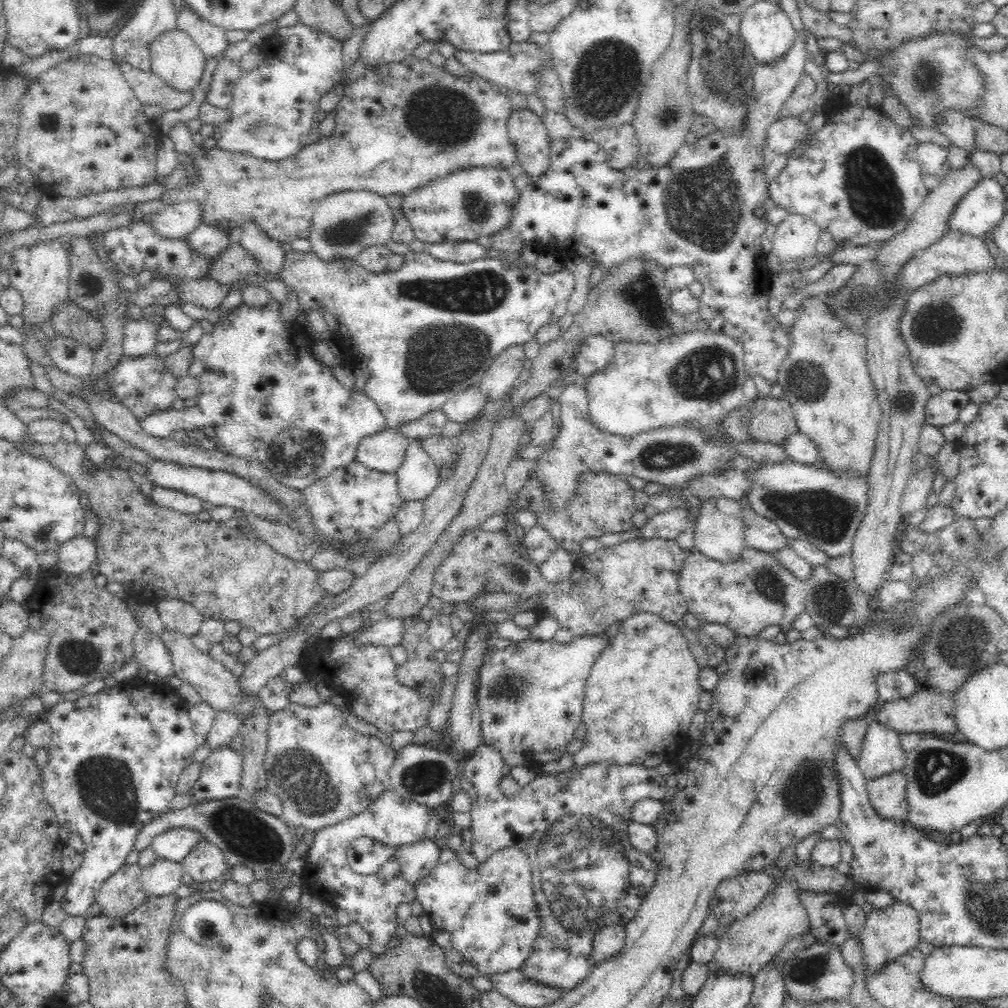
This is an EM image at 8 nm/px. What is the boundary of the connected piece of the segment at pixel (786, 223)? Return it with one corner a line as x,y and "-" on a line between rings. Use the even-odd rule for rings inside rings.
789,213
777,224
774,252
783,262
808,261
817,257
821,228
803,214

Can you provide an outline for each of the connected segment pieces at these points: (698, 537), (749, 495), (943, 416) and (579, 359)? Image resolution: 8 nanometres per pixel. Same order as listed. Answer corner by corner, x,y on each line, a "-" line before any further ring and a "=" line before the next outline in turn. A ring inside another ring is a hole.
724,497
703,500
699,515
692,526
695,532
692,548
699,550
706,558
720,564
738,562
743,550
747,547
743,533
744,523
741,517
741,508
736,500
=
794,461
761,463
757,468
744,471
749,482
745,494
748,505
760,516
774,522
785,537
809,542
823,550
828,557
846,555
851,552
856,529
867,507
866,478
858,478
851,472
844,476
834,476
823,467
814,468
814,466
=
943,390
937,396
930,396
925,404
925,424
939,427
954,422
960,410
969,402
968,394
956,390
=
593,334
580,343
578,356
574,357
574,369
581,380
601,371
612,360
615,344
601,334

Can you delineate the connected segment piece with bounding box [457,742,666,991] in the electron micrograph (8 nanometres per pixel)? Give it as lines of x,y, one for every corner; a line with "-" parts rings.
481,742
468,756
462,766
462,774
457,778
460,790
472,797
472,824
469,827
473,834
471,852
480,865
494,852
504,848
518,847
527,856
536,854
537,858
530,860
534,909
540,919
540,932
530,956
519,971
534,984
569,991
579,985
596,964
591,955
594,930
602,925
627,923
640,910
643,898
656,882
656,856
633,848
627,837
627,826
632,821
632,807
646,798
661,801
666,796
666,783
657,767
594,761
580,766
574,764
558,774
542,772
521,786
517,795
510,797
503,794
499,787
505,765
498,748

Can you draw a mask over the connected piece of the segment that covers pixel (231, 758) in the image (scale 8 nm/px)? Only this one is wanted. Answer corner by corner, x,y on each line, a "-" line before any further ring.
220,745
203,760
199,779
192,787
193,801
238,796
242,757
232,745

